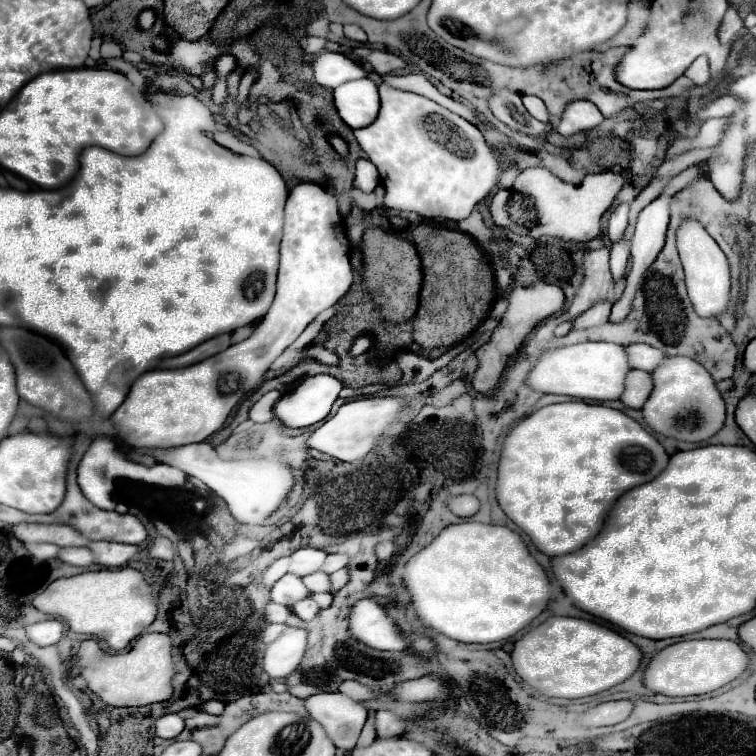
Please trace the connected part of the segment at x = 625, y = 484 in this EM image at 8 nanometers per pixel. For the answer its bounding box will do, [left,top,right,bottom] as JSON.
[497,401,667,555]

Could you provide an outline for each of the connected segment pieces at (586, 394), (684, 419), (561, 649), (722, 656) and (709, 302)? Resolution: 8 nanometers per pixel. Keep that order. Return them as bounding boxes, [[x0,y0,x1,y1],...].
[[527,341,631,401],[643,357,725,443],[511,617,641,699],[645,639,749,697],[677,219,731,317]]

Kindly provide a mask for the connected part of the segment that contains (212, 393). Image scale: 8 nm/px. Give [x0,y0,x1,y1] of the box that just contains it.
[111,183,353,447]

